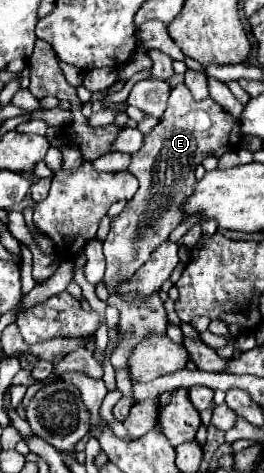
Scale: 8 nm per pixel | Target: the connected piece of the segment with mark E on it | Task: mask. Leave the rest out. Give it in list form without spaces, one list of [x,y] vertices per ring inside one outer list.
[[[180,83],[170,91],[166,111],[160,117],[158,125],[148,135],[144,135],[144,145],[136,153],[132,153],[132,161],[126,171],[138,179],[140,189],[136,191],[134,199],[130,199],[128,205],[122,209],[122,213],[118,217],[112,217],[110,233],[104,239],[104,283],[110,291],[106,303],[118,305],[118,309],[122,309],[122,329],[130,327],[130,337],[126,337],[126,345],[118,345],[118,349],[110,357],[114,367],[126,367],[126,349],[130,347],[130,341],[134,341],[134,337],[142,333],[142,329],[158,329],[158,333],[166,333],[168,323],[164,305],[158,295],[150,297],[150,309],[146,309],[146,313],[138,313],[134,305],[122,305],[122,301],[114,297],[114,285],[118,285],[118,281],[126,281],[126,277],[130,277],[130,273],[134,273],[138,265],[144,265],[158,249],[158,245],[162,245],[168,235],[178,227],[178,205],[182,205],[182,201],[190,197],[190,189],[194,189],[196,165],[200,165],[210,155],[220,157],[236,147],[238,119],[224,111],[210,97],[204,101],[194,101],[190,89]]]

